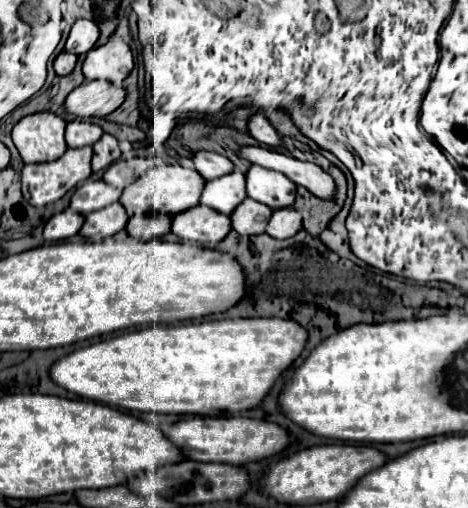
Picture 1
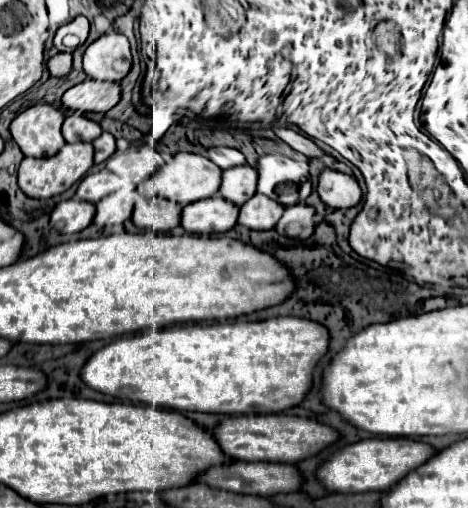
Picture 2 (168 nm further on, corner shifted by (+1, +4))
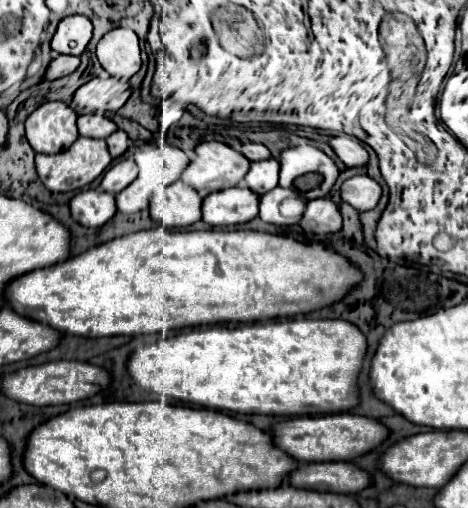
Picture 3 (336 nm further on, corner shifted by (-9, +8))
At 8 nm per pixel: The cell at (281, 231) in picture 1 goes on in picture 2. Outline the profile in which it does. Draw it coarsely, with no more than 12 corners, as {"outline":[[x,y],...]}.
{"outline":[[288,206],[276,230],[306,240],[314,234],[314,208]]}

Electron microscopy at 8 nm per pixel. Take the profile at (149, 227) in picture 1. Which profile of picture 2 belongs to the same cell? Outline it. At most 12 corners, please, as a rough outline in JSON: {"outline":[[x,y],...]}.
{"outline":[[164,198],[142,200],[132,220],[140,230],[170,232],[182,208]]}

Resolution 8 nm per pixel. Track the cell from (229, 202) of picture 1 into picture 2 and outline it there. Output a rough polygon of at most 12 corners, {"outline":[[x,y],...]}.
{"outline":[[256,168],[224,170],[218,194],[242,206],[256,194]]}

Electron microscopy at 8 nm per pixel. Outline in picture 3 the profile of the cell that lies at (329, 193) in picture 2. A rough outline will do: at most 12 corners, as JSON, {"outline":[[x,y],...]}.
{"outline":[[366,174],[344,180],[342,202],[372,210],[382,194]]}

